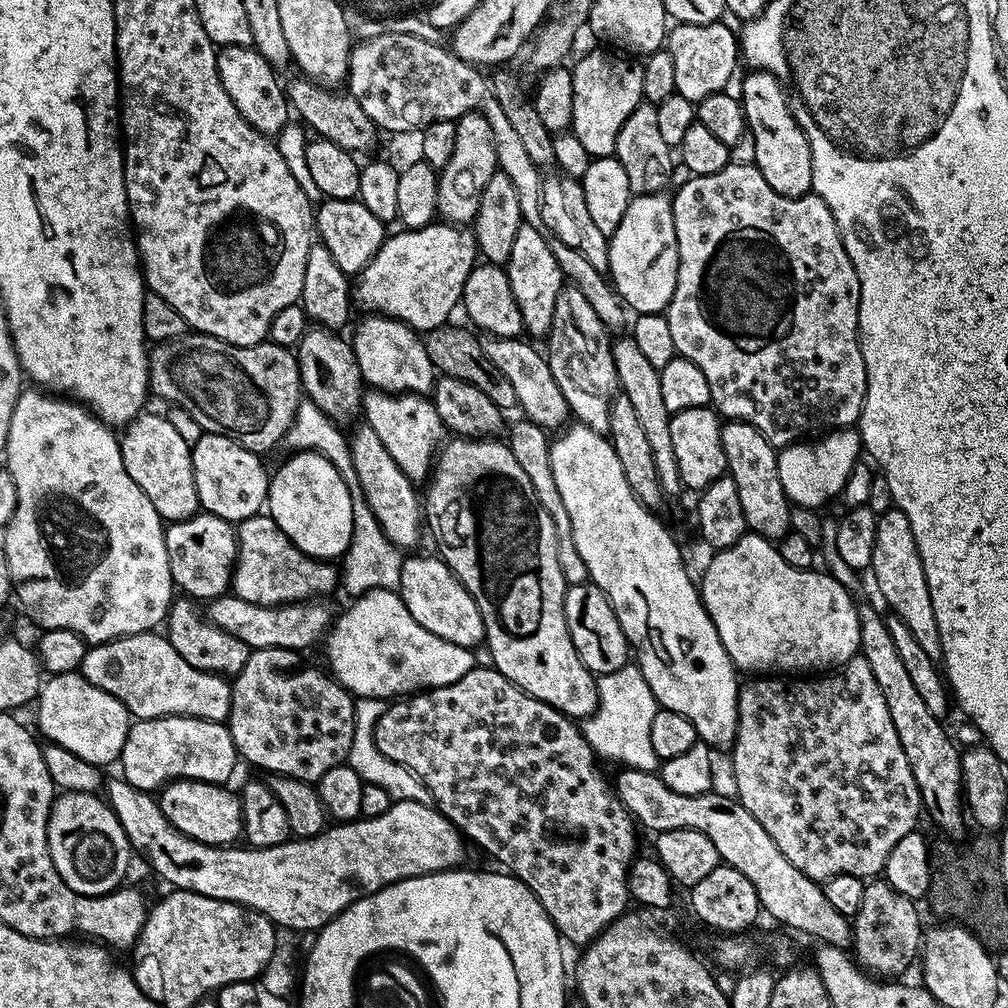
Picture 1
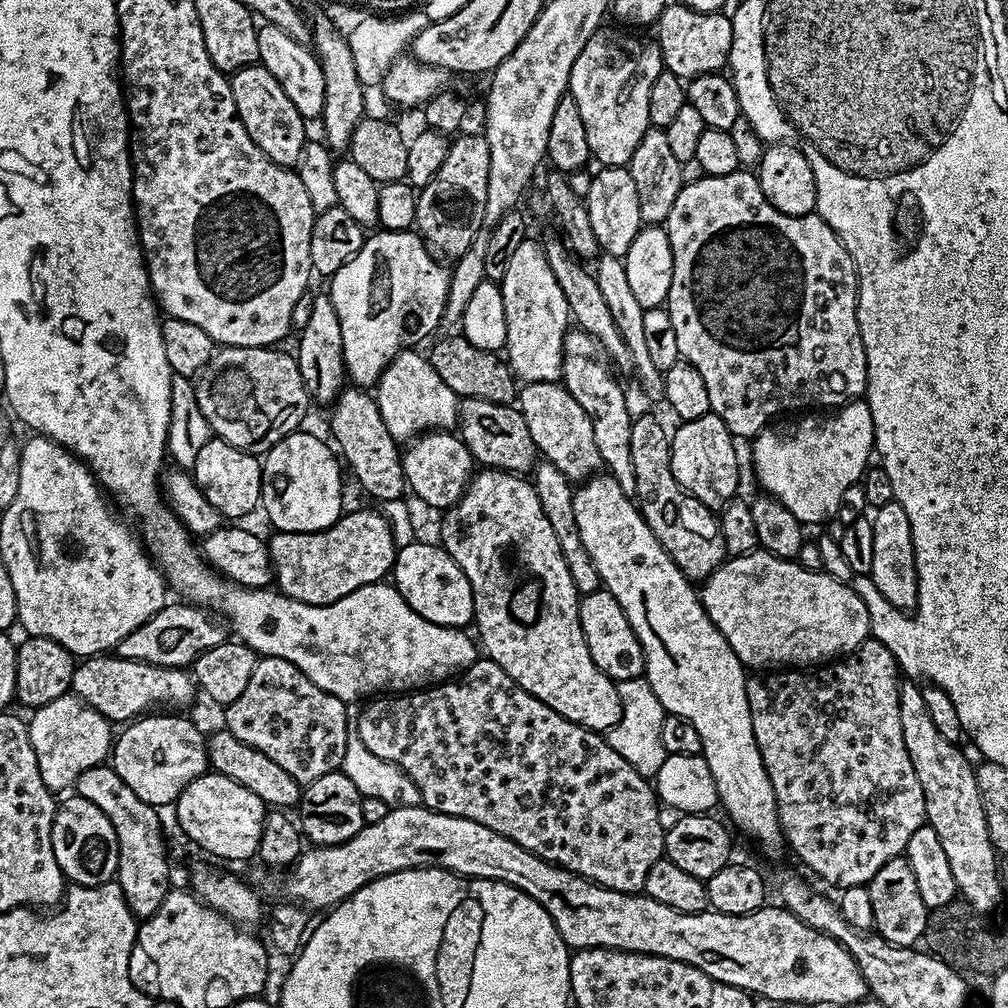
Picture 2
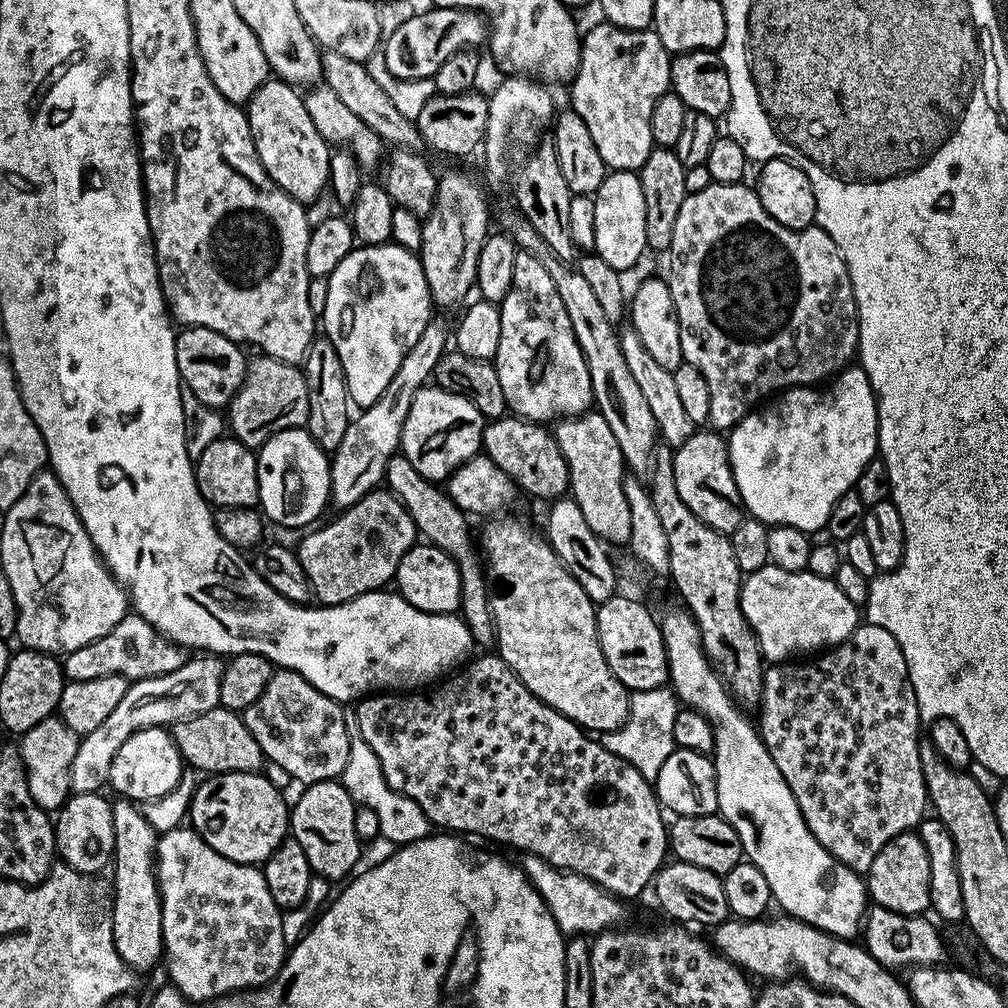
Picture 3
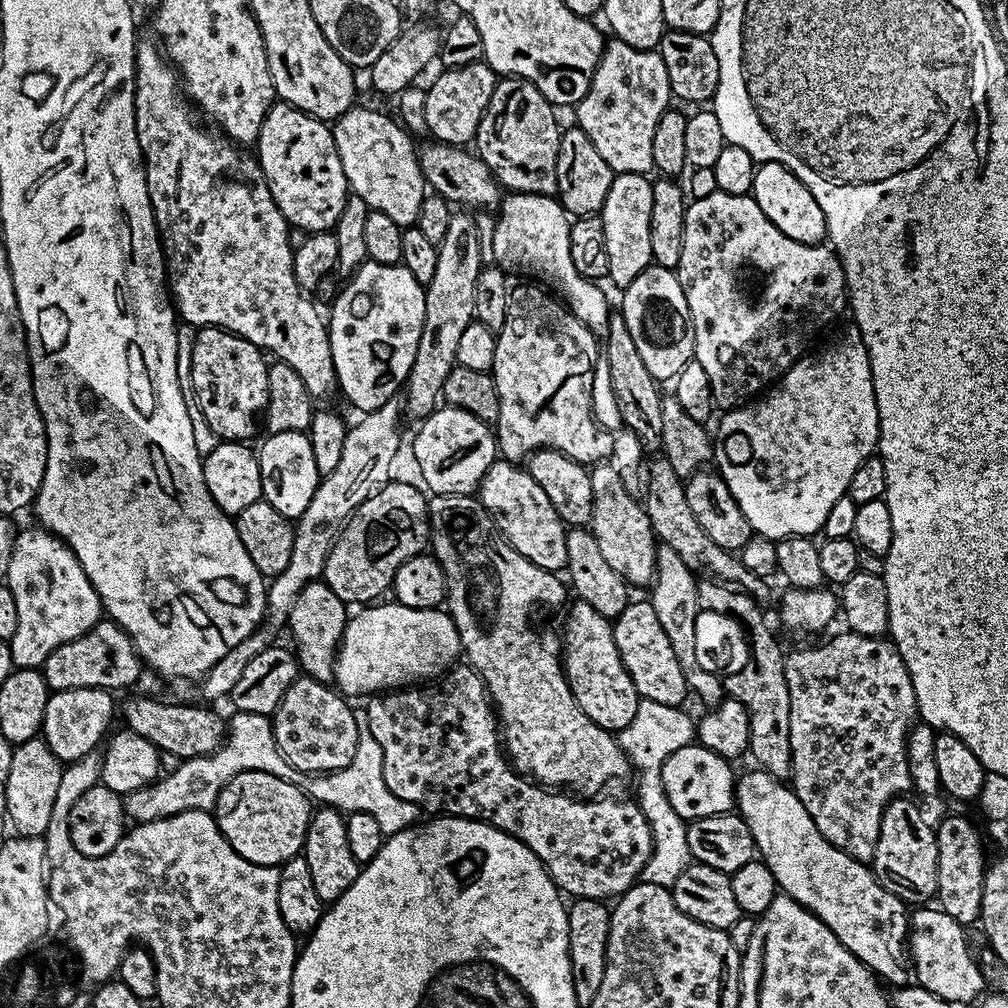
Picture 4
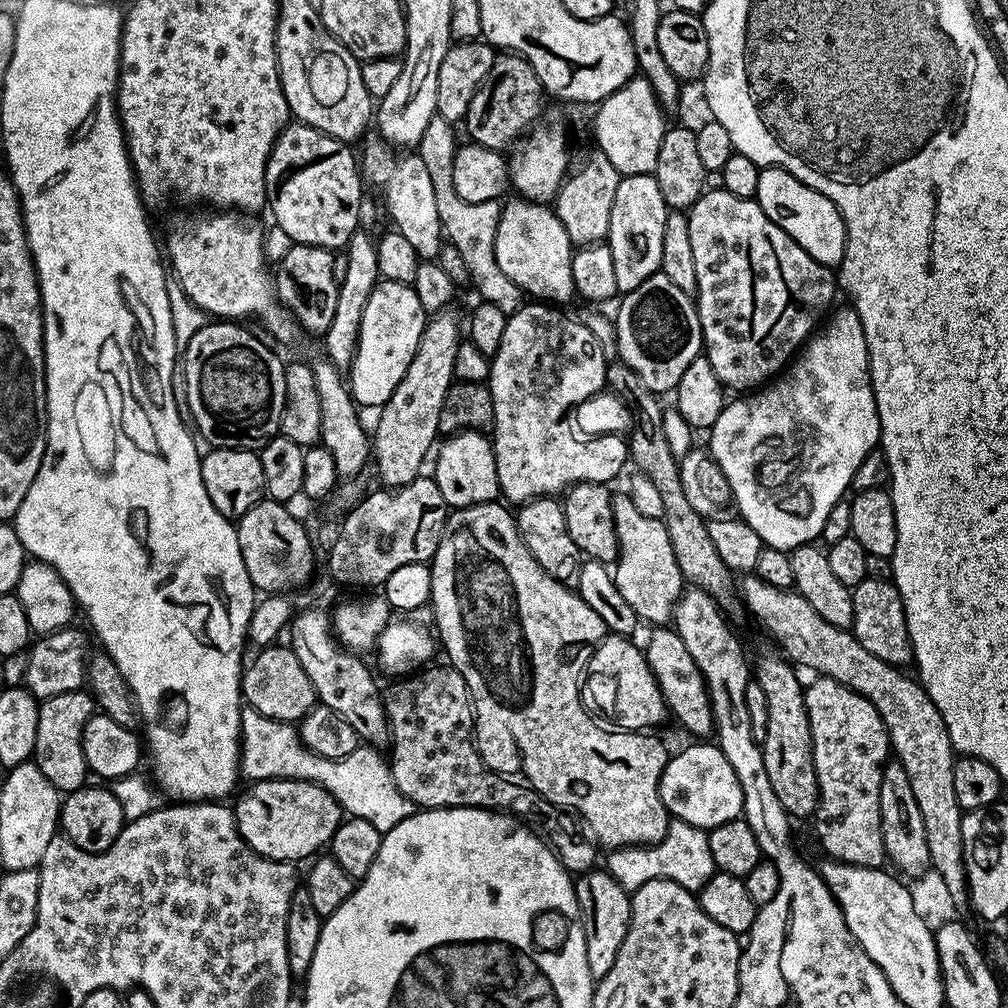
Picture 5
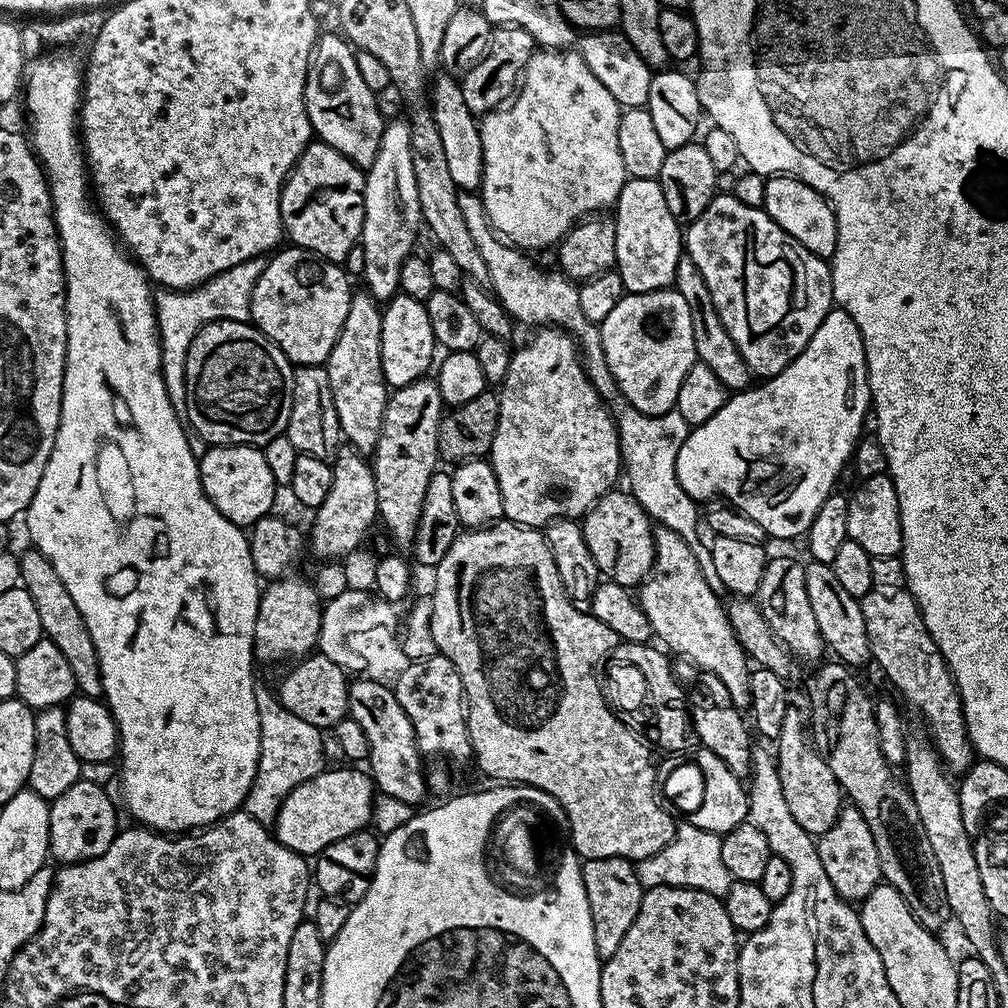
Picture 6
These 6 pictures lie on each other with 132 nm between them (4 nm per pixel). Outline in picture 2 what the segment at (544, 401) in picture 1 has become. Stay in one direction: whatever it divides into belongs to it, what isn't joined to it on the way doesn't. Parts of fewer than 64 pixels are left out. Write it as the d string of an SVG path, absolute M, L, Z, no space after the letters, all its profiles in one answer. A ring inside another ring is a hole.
M563 383L524 384L518 392L518 407L522 418L526 418L537 453L558 466L568 480L583 482L601 471L598 445L594 443L594 422L590 422L590 414L578 406L577 400L564 389Z

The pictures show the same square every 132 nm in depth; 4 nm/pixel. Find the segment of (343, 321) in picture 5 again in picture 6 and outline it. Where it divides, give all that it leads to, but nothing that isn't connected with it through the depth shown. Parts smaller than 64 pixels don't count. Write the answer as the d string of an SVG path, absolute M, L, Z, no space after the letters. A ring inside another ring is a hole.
M367 290L353 291L350 310L346 313L346 322L342 322L338 342L334 342L334 350L330 350L326 361L330 390L334 394L334 410L338 410L340 435L347 443L349 440L352 443L349 445L361 454L372 454L376 451L390 395L390 389L384 380L384 371L382 370L383 317L381 301L375 300Z

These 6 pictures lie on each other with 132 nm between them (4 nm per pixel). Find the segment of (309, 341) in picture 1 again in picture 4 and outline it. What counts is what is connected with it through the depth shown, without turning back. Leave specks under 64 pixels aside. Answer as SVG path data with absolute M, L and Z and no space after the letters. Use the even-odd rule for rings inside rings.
M433 495L428 500L428 530L430 533L430 552L436 557L436 561L442 566L442 574L444 575L444 591L446 593L446 611L451 616L454 626L458 630L458 638L460 639L460 651L463 659L476 671L477 674L484 679L484 684L488 688L488 695L492 701L494 715L498 721L498 731L502 741L502 747L517 773L521 776L531 778L535 783L541 786L547 786L552 790L567 790L569 793L575 794L580 798L592 798L597 794L605 791L604 784L608 784L611 780L620 780L627 772L630 772L628 763L628 755L620 748L619 739L609 729L598 726L590 719L584 711L578 706L578 702L574 698L574 694L568 685L568 677L564 674L564 666L562 663L562 644L552 632L544 632L539 636L532 629L532 624L528 619L532 616L532 608L536 608L539 604L545 604L548 608L556 608L564 600L564 588L566 592L566 584L557 573L547 572L538 566L534 566L534 562L530 562L526 558L522 558L522 554L518 554L518 550L514 550L514 546L510 546L504 541L504 537L496 531L496 524L490 518L490 514L480 505L479 499L475 495L470 496L438 496Z

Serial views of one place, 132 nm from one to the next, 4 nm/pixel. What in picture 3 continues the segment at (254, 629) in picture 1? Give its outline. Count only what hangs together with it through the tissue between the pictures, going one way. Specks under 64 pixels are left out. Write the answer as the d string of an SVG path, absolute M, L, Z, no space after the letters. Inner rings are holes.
M129 614L110 630L110 634L102 634L102 638L94 638L94 642L86 642L86 646L78 646L78 650L67 653L63 657L62 667L68 680L87 682L90 678L106 678L121 676L128 681L145 680L162 674L170 674L170 670L178 670L190 658L189 653L168 640L146 618Z

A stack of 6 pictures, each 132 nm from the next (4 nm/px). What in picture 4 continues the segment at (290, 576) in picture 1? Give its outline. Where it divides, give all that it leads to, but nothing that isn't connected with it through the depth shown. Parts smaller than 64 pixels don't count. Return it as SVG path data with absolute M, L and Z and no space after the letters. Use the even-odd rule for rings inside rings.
M383 484L352 511L336 535L322 579L345 604L364 606L379 601L380 595L391 589L398 566L425 551L430 540L428 500L417 488L412 484Z

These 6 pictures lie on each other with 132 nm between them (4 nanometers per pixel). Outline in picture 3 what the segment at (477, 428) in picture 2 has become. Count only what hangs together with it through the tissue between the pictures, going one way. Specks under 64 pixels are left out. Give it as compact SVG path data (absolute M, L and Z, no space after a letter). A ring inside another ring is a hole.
M505 414L498 420L485 423L482 452L490 458L490 462L494 462L494 466L498 466L498 470L502 470L502 474L511 478L512 483L523 495L525 492L528 496L537 496L538 499L544 500L543 502L551 502L561 499L569 491L568 467L564 455L558 450L555 435L544 428L547 427L541 426L537 421L523 420L515 414Z

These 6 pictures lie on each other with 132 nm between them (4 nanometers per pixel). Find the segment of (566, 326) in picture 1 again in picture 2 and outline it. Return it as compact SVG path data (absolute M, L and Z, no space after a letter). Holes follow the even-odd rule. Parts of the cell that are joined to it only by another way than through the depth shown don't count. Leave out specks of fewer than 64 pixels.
M583 330L564 333L564 357L560 371L564 389L577 400L582 410L586 410L586 414L590 414L590 422L594 422L594 443L598 445L600 462L607 475L616 479L626 495L635 497L634 461L630 459L630 430L634 416L628 413L628 400L611 371L609 361L590 333Z

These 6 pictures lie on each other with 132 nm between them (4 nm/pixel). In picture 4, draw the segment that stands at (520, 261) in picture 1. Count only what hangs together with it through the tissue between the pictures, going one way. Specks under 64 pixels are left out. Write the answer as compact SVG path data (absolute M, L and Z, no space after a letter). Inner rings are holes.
M536 282L522 283L526 284L520 284L517 288L515 285L515 287L509 291L506 322L496 337L496 353L494 354L494 362L492 363L491 370L492 375L496 377L498 398L500 399L498 418L494 425L494 435L498 445L499 455L505 460L520 462L531 456L533 452L551 450L553 452L561 452L563 456L569 456L570 459L576 460L585 466L595 466L607 461L612 454L614 436L609 429L600 428L599 422L596 421L595 414L592 413L592 383L596 380L596 364L598 368L598 338L590 329L583 325L574 314L568 311L564 304L562 304L551 291L545 290Z

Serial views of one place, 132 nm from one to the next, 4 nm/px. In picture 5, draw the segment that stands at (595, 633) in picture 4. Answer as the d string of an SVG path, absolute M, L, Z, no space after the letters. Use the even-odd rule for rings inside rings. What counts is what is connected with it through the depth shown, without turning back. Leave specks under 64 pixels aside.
M605 635L599 644L591 649L586 665L586 688L596 692L596 700L604 707L608 716L616 719L615 727L620 730L652 730L655 724L669 715L670 709L665 706L658 682L644 657L641 645L631 644L626 636Z

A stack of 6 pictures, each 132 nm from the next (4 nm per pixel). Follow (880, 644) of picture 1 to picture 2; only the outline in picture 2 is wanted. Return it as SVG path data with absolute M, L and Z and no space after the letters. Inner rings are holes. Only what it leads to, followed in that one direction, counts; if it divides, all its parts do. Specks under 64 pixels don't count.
M901 683L898 706L906 754L910 754L910 762L914 762L914 770L918 774L918 782L922 782L922 794L926 798L926 823L934 830L934 834L938 834L942 841L942 850L946 850L957 893L975 912L989 914L988 912L994 911L1000 904L1000 872L996 869L998 853L990 842L990 834L986 830L986 814L982 814L982 798L978 798L978 782L973 761L970 762L964 757L959 743L942 738L941 732L935 728L930 718L930 710L926 710L926 698L919 683Z

